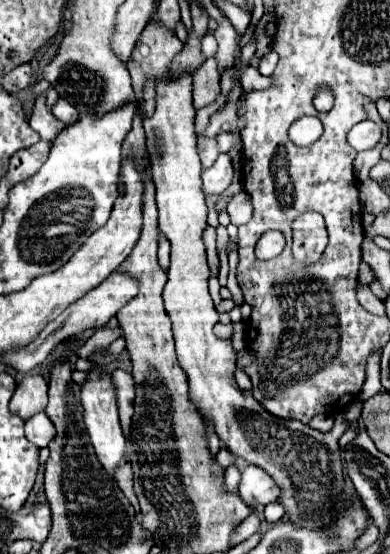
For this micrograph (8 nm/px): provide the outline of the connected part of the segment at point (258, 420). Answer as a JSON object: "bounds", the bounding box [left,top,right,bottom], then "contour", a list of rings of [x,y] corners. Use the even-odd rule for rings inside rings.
{"bounds":[128,19,350,529],"contour":[[[152,19],[148,21],[146,29],[142,31],[136,49],[132,51],[128,59],[128,71],[132,77],[132,87],[136,93],[138,103],[142,105],[142,91],[146,79],[156,79],[156,109],[152,115],[146,115],[142,119],[144,131],[146,131],[146,149],[150,155],[150,173],[152,181],[156,183],[156,205],[158,205],[158,223],[160,231],[168,237],[172,251],[170,251],[170,269],[168,269],[168,283],[164,287],[164,305],[166,313],[172,319],[174,329],[174,341],[176,341],[176,353],[180,367],[188,375],[190,385],[190,401],[196,407],[196,411],[212,423],[218,439],[222,445],[236,457],[242,457],[244,461],[262,467],[280,487],[280,499],[278,503],[284,507],[286,517],[296,527],[308,527],[308,529],[324,529],[330,527],[332,521],[336,521],[342,513],[344,503],[344,469],[342,469],[342,457],[338,439],[340,435],[350,427],[350,423],[342,423],[340,417],[336,417],[336,423],[332,431],[322,433],[316,431],[300,421],[294,419],[280,419],[276,415],[270,415],[264,411],[264,407],[252,397],[250,391],[242,391],[234,381],[236,371],[236,351],[232,347],[230,339],[220,339],[214,335],[214,325],[218,323],[218,311],[214,309],[214,303],[208,293],[208,263],[206,263],[206,249],[202,243],[202,231],[206,227],[206,203],[204,203],[204,191],[200,181],[200,157],[196,151],[196,131],[194,131],[194,113],[192,107],[192,79],[188,73],[180,73],[172,77],[172,61],[182,51],[184,43],[170,31],[164,31],[164,27],[158,27]]]}

